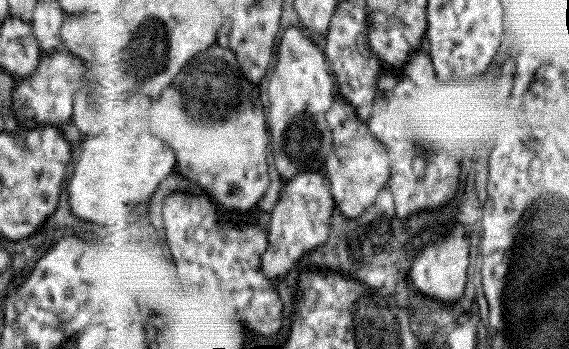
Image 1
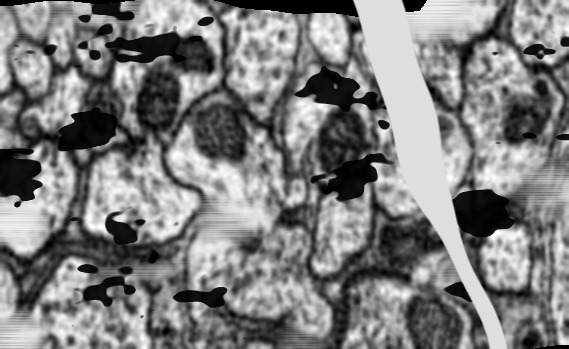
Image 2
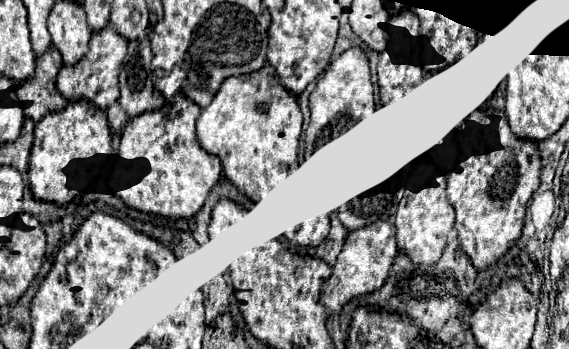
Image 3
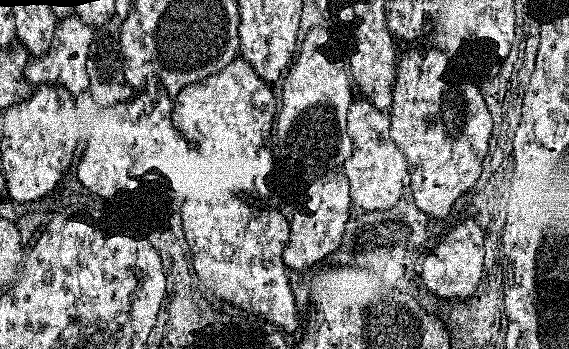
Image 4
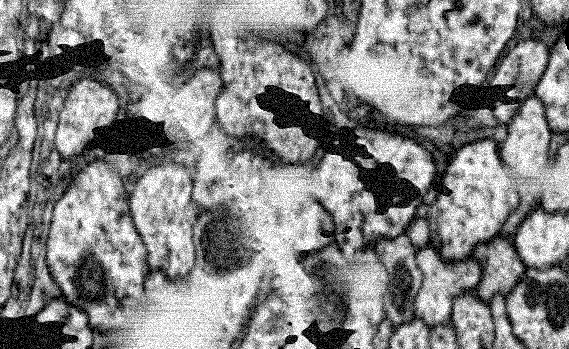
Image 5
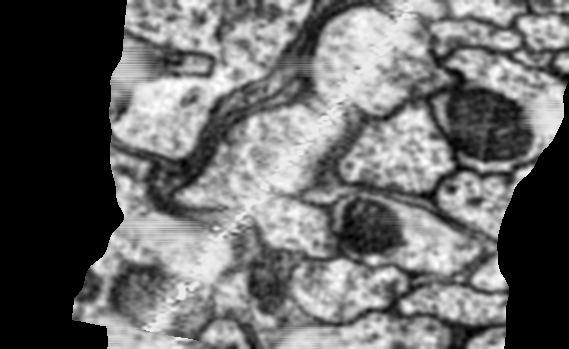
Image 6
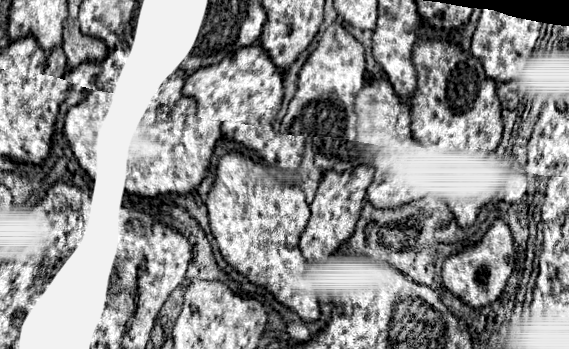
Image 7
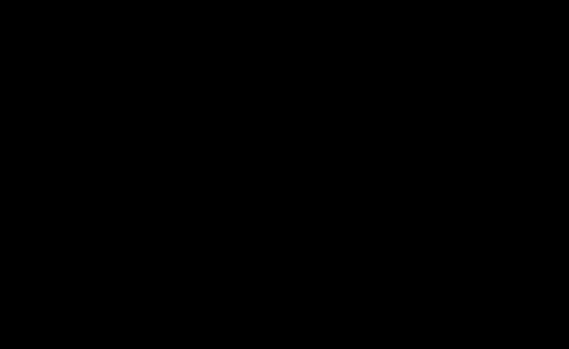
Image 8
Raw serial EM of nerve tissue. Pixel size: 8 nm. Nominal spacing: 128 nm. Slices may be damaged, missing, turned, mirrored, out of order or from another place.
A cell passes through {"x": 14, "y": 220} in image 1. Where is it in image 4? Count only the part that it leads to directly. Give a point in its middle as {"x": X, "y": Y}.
{"x": 40, "y": 134}

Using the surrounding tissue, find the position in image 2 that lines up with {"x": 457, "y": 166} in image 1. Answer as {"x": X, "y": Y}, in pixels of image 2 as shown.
{"x": 540, "y": 164}

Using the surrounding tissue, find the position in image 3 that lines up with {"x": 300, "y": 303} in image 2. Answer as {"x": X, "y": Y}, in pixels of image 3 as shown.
{"x": 308, "y": 342}

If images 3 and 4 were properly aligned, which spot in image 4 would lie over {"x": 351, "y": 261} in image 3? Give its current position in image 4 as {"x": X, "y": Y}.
{"x": 306, "y": 226}

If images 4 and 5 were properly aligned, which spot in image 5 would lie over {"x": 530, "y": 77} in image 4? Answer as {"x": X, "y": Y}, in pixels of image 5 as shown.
{"x": 8, "y": 292}

